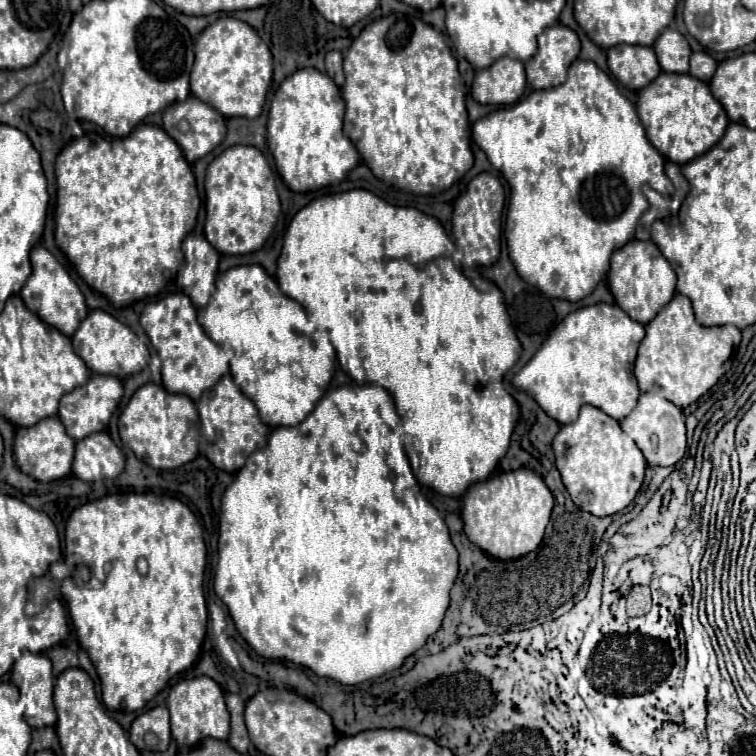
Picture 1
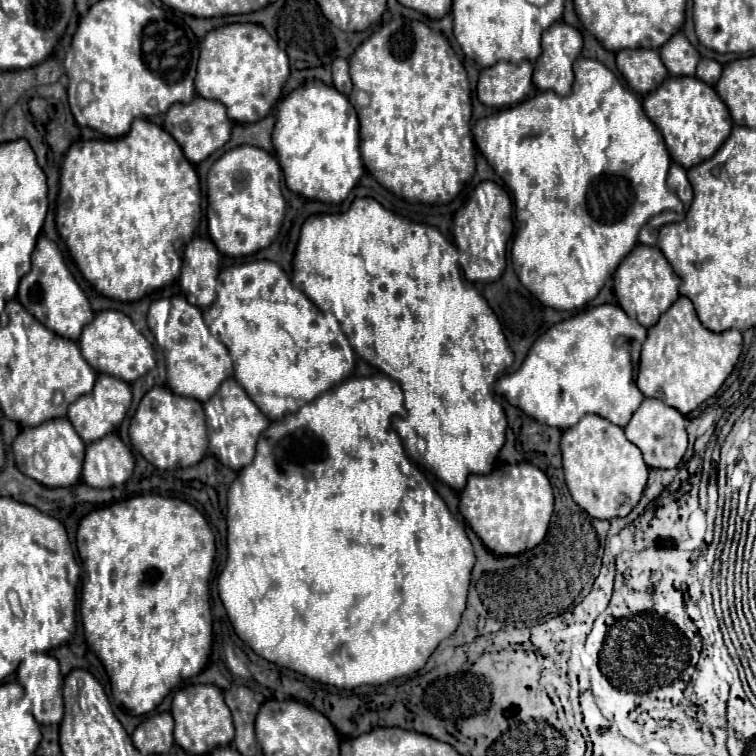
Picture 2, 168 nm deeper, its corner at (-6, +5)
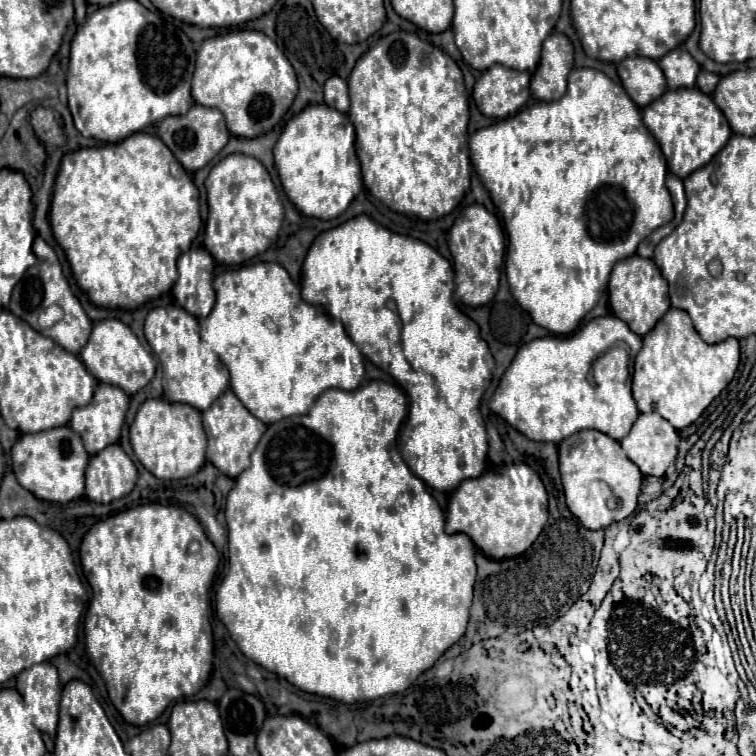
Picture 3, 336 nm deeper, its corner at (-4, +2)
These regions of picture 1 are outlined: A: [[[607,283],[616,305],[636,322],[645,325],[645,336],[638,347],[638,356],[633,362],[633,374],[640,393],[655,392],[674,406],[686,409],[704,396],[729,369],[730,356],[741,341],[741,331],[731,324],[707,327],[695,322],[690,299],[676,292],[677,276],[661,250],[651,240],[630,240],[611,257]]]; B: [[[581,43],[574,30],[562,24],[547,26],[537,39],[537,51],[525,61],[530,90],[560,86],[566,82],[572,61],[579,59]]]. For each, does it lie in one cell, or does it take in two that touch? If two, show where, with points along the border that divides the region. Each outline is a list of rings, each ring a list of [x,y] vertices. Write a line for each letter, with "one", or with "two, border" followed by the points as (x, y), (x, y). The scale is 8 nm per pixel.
A: two, border (676, 292), (660, 309), (645, 325)
B: one

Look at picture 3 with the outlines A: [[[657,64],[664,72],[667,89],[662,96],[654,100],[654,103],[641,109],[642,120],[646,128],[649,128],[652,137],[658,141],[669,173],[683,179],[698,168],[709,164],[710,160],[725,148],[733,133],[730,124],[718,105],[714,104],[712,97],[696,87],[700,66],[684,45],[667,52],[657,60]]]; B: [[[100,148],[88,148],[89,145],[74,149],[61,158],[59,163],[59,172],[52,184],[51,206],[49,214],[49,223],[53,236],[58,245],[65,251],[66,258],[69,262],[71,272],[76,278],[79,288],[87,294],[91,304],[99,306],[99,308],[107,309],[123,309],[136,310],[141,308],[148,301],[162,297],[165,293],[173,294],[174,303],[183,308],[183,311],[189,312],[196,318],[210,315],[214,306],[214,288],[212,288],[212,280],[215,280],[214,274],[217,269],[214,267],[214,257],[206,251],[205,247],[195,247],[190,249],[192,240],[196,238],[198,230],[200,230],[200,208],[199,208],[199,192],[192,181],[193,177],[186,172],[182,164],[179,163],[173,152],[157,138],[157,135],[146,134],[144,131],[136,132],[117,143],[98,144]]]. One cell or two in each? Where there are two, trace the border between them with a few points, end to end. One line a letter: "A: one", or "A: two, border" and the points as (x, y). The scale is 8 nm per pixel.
A: two, border (695, 87), (681, 87), (667, 89)
B: two, border (189, 249), (175, 262), (177, 277), (170, 291)

